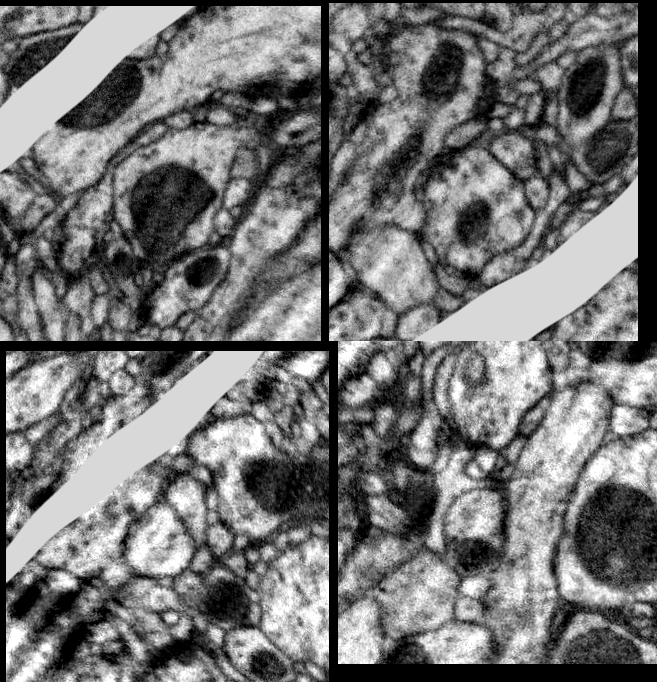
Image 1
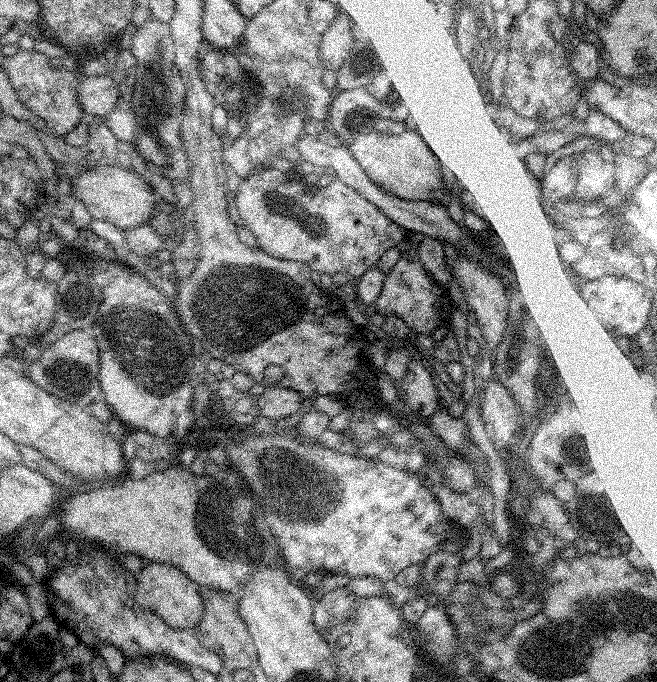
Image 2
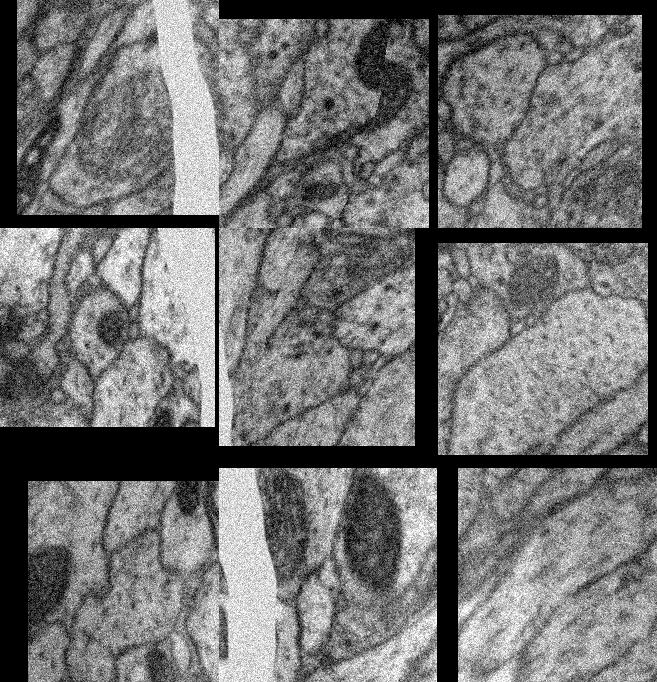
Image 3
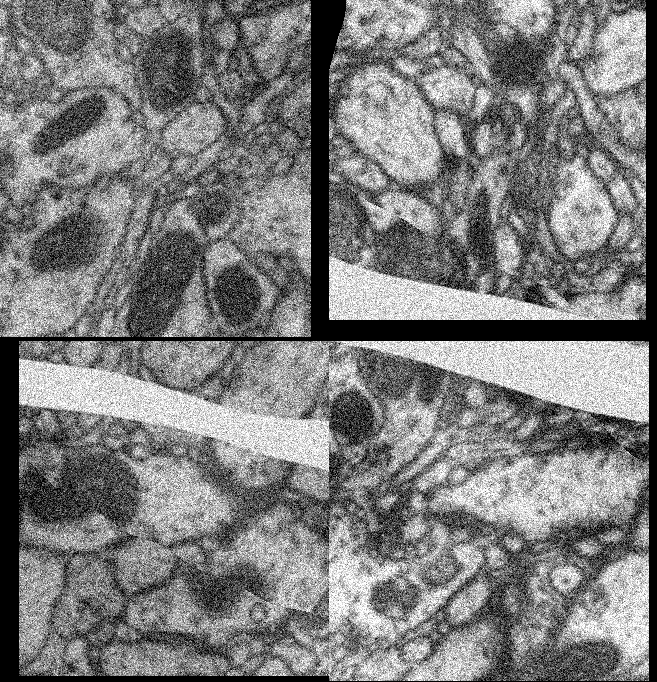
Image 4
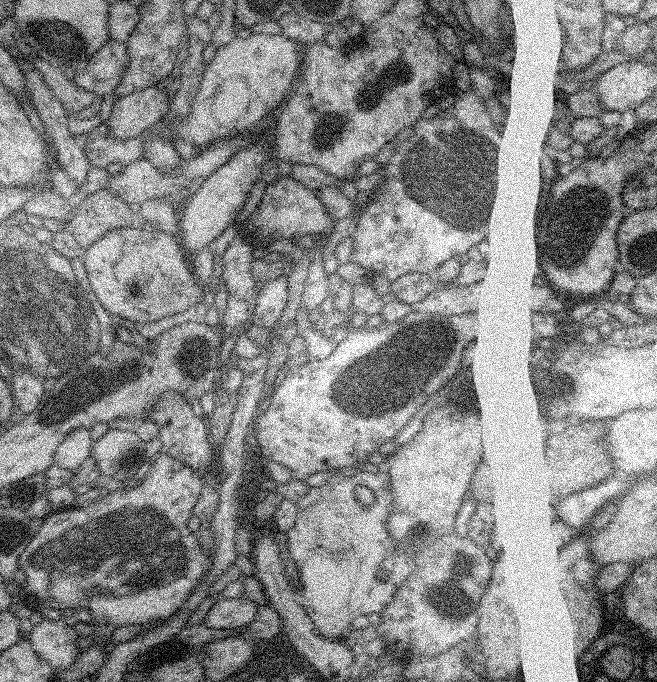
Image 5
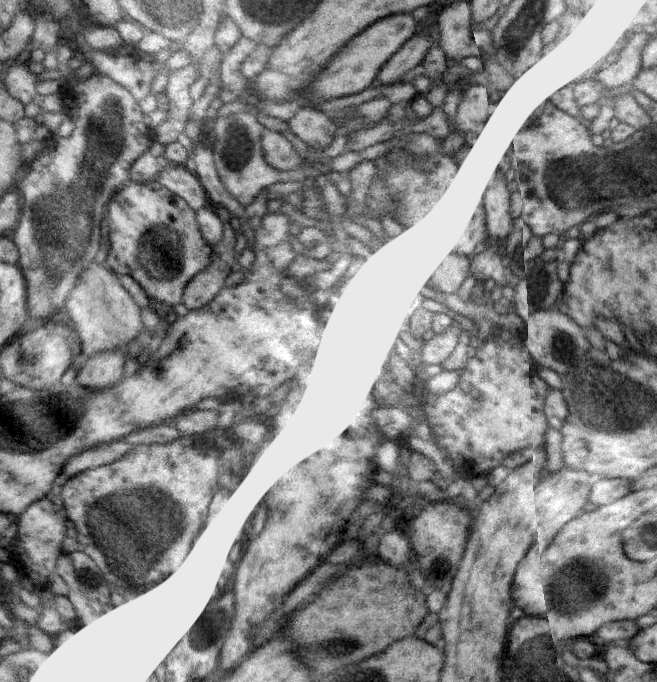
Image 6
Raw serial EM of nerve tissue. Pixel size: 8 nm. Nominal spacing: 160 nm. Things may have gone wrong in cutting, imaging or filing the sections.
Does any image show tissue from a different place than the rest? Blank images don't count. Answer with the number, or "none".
3

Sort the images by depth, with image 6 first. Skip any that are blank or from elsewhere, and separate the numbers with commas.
6, 1, 4, 2, 5

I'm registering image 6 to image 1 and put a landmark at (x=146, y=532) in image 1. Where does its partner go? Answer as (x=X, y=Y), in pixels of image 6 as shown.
(x=433, y=187)

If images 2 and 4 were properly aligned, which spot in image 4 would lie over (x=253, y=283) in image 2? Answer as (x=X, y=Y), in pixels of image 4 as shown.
(x=89, y=213)

